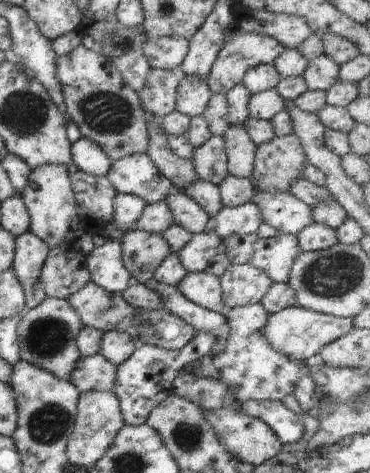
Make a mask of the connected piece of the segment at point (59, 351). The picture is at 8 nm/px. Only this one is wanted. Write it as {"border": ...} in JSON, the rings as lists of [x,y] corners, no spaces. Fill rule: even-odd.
{"border":[[[46,297],[38,306],[26,310],[20,318],[18,340],[21,360],[47,370],[60,380],[70,380],[70,374],[81,357],[76,341],[82,327],[83,322],[67,299]]]}

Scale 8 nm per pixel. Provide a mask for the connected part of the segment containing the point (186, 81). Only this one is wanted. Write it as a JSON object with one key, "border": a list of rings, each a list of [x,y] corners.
{"border":[[[188,76],[180,79],[175,110],[189,117],[202,115],[213,94],[208,83],[200,78],[188,78]]]}

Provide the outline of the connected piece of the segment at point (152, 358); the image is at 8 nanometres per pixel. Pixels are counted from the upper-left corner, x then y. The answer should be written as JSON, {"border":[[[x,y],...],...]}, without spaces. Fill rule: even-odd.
{"border":[[[199,332],[184,348],[173,351],[137,344],[132,356],[124,364],[117,367],[116,382],[111,390],[120,403],[124,424],[126,426],[140,426],[146,423],[152,410],[165,398],[168,398],[168,392],[172,388],[176,374],[188,363],[210,355],[210,350],[214,348],[216,342],[220,341],[214,334]]]}

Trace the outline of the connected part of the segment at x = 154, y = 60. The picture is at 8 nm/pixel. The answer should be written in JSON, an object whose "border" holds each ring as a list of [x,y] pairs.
{"border":[[[168,36],[147,39],[142,46],[151,69],[178,70],[186,58],[190,42],[182,37]]]}

